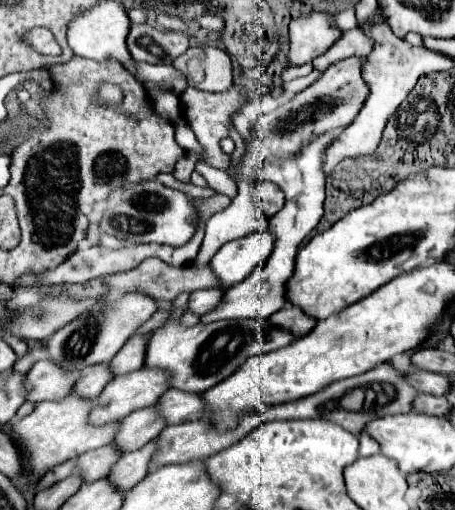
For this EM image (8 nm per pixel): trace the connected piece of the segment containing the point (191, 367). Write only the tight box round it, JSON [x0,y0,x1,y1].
[146,293,296,391]

